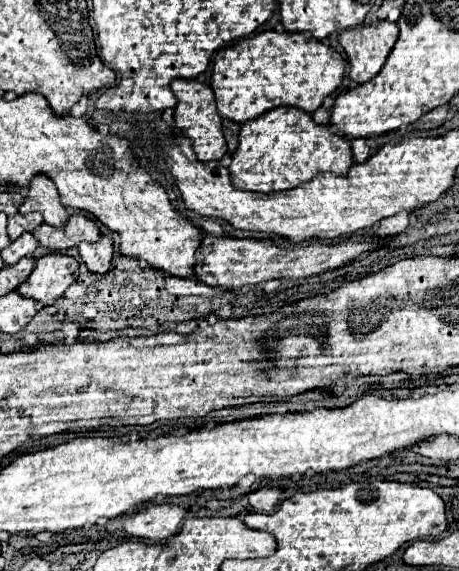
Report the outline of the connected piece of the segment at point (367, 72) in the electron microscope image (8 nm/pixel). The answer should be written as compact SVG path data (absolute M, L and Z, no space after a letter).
M388 20L342 30L338 42L348 56L350 78L358 84L372 80L384 66L392 46L396 44L396 38L398 26Z

